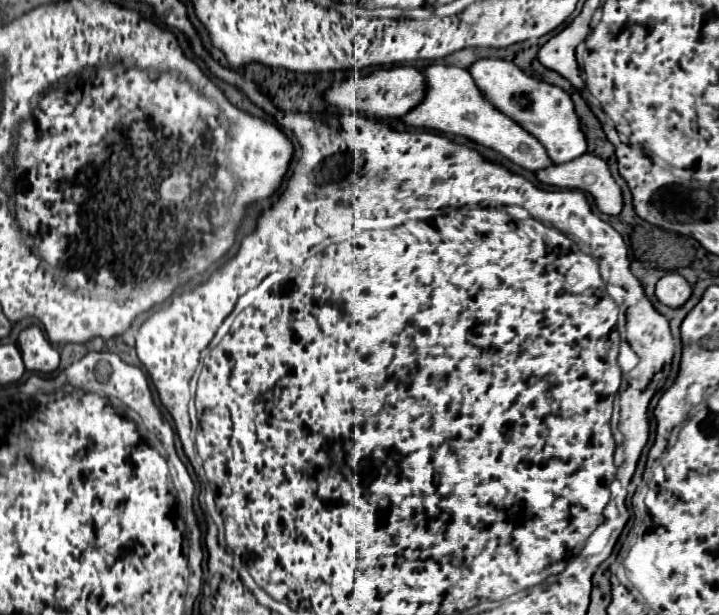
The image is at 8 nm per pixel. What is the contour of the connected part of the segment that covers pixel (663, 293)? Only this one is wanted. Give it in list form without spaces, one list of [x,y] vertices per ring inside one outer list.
[[[667,273],[657,283],[657,297],[669,307],[681,307],[691,297],[691,285],[683,275]]]

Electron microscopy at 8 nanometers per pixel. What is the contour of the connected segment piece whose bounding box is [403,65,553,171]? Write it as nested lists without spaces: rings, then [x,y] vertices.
[[[431,65],[431,67],[423,69],[423,73],[425,73],[427,95],[415,109],[411,109],[403,117],[403,121],[407,125],[469,137],[471,141],[501,153],[503,157],[511,159],[513,163],[521,165],[527,171],[539,171],[539,169],[553,165],[553,161],[549,159],[549,155],[547,155],[545,147],[539,143],[539,139],[535,139],[519,123],[515,123],[513,119],[503,115],[497,107],[493,107],[483,97],[483,93],[475,85],[475,81],[467,69],[461,69],[455,65]]]

